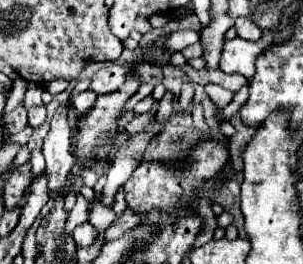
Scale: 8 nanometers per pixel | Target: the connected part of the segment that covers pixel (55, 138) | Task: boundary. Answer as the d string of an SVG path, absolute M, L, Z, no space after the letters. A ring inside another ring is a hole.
M62 105L50 121L50 133L44 139L42 153L46 157L48 171L48 187L52 191L62 191L66 183L66 175L74 165L74 157L70 153L70 125L66 121L66 107Z

